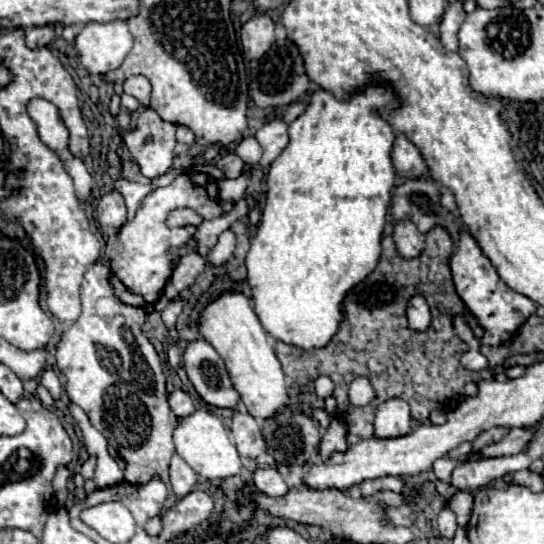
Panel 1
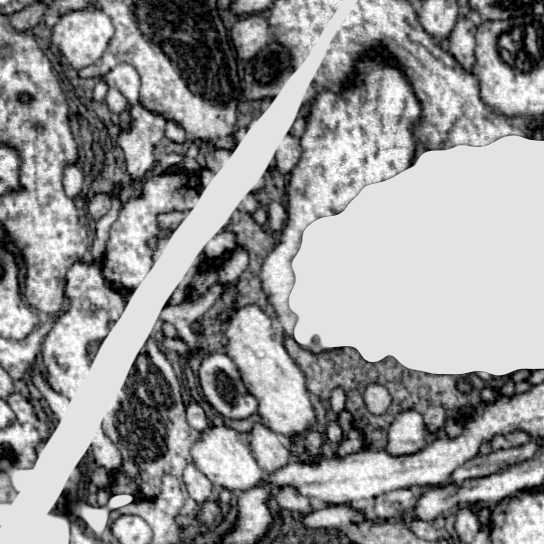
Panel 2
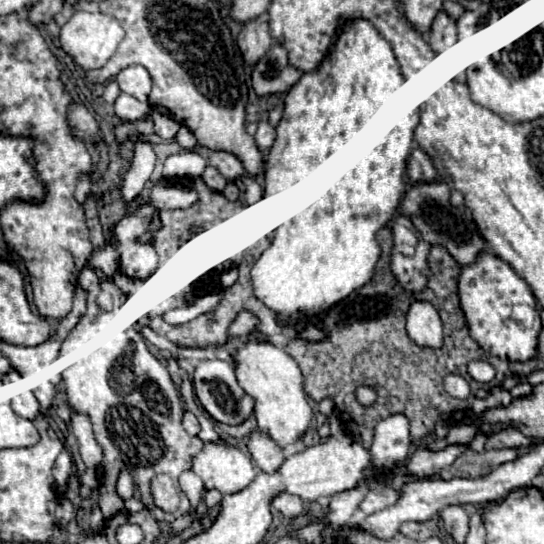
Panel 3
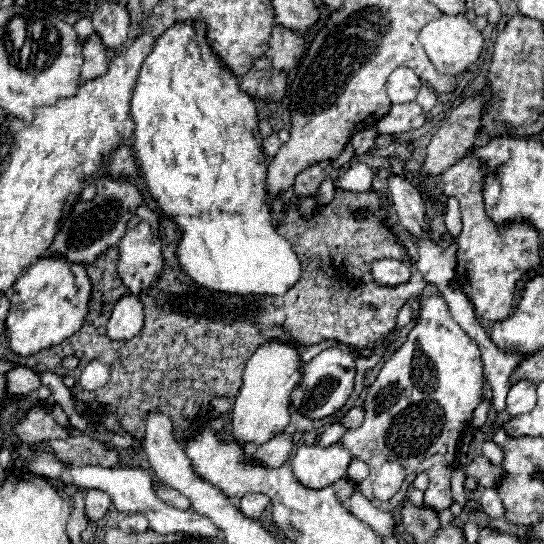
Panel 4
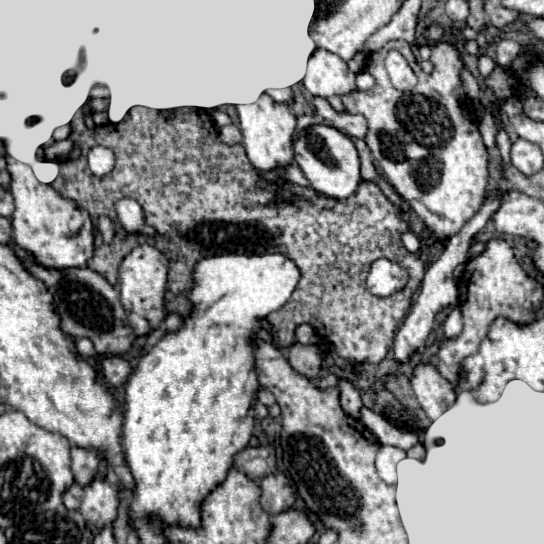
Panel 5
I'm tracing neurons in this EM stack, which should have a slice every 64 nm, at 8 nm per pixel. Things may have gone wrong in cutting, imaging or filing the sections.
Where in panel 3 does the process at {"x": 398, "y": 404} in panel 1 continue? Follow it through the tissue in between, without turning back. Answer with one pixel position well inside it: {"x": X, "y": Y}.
{"x": 393, "y": 443}

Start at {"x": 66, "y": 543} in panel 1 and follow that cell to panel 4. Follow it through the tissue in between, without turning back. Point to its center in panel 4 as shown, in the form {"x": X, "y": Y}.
{"x": 447, "y": 542}

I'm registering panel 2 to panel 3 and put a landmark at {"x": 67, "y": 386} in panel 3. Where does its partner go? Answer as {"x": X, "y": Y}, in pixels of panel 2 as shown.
{"x": 48, "y": 372}

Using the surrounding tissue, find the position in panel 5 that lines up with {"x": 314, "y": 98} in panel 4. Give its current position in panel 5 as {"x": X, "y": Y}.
{"x": 306, "y": 448}

